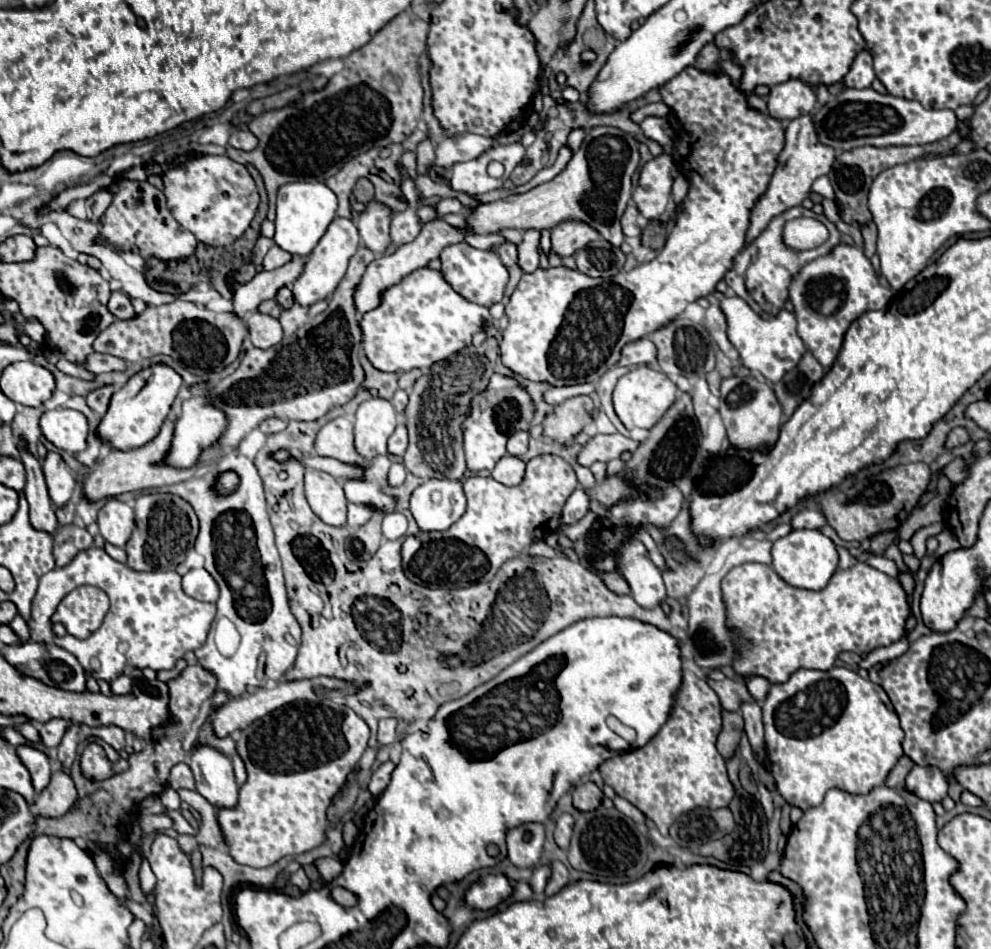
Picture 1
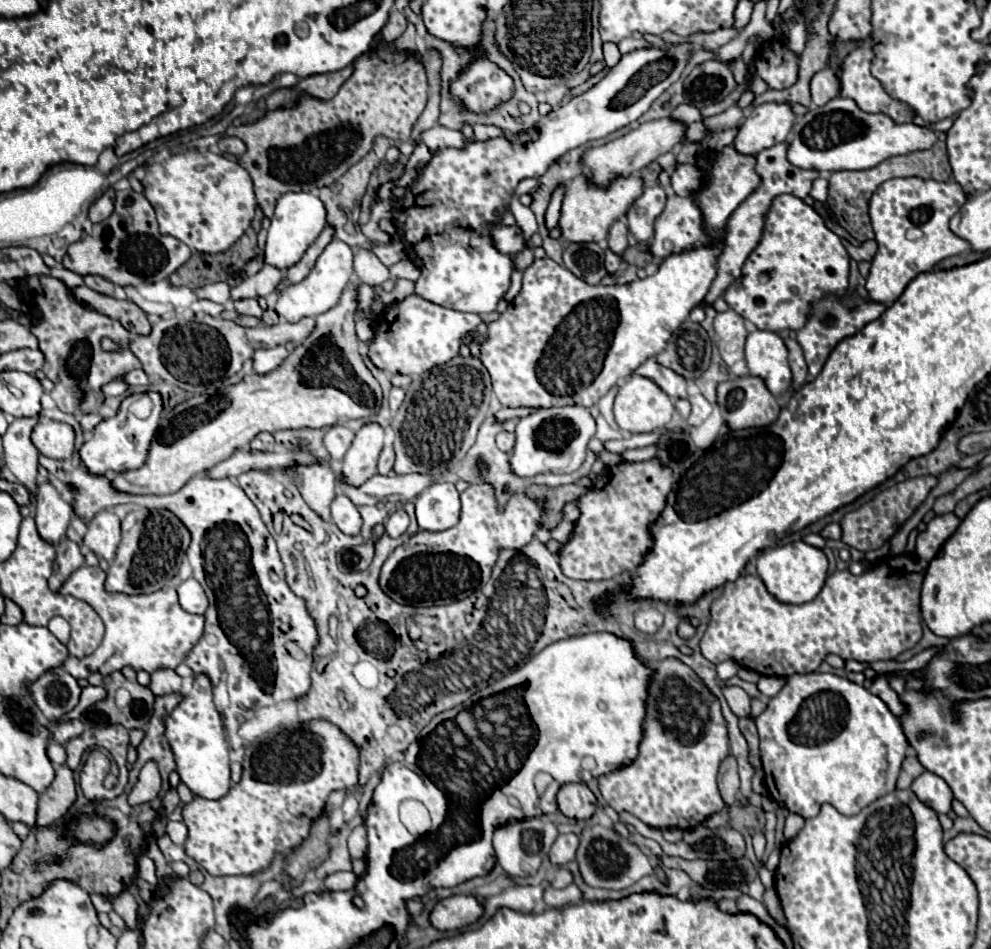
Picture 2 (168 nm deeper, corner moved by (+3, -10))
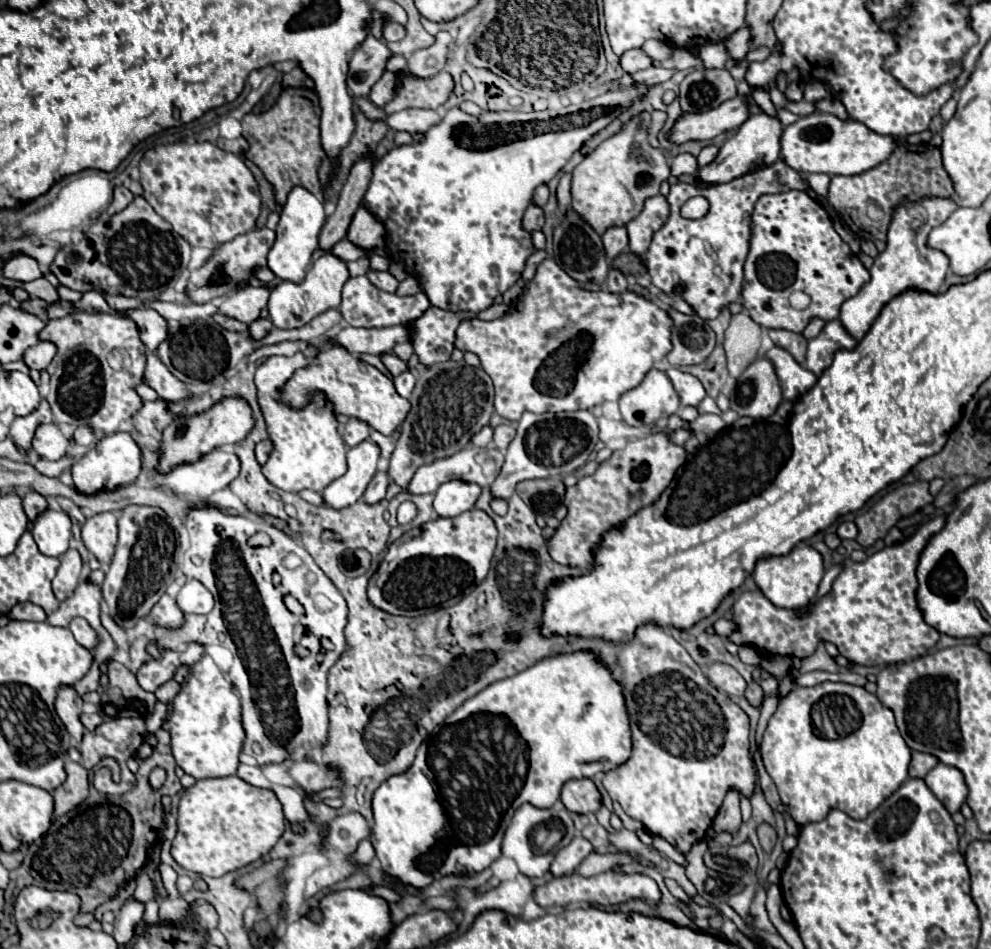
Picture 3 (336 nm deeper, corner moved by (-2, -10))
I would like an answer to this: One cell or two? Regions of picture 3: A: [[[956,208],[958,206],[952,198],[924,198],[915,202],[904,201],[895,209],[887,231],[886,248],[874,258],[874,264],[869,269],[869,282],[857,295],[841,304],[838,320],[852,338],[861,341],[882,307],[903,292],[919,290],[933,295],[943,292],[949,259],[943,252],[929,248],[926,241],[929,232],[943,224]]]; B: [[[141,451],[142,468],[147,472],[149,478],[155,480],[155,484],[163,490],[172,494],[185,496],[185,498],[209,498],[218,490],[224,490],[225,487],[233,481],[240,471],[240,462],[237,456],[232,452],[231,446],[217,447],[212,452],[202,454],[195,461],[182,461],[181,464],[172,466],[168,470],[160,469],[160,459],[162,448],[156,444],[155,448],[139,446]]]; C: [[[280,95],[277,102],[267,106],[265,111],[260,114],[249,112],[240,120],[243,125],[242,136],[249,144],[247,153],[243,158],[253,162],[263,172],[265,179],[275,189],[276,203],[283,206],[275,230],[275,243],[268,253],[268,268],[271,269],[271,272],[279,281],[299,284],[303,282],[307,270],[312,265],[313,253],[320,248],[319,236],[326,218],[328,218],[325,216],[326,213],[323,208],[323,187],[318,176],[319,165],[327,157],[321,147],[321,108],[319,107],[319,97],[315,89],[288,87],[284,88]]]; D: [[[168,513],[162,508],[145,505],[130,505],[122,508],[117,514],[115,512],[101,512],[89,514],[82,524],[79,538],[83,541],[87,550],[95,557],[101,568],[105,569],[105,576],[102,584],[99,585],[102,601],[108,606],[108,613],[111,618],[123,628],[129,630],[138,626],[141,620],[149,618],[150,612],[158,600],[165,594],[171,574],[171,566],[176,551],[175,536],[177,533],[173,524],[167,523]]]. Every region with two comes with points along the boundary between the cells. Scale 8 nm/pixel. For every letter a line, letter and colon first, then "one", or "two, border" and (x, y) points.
A: one
B: one
C: two, border (322, 199), (317, 198), (303, 186), (296, 185), (286, 195), (284, 202), (281, 204)
D: two, border (118, 514), (117, 541), (114, 546), (112, 559), (104, 568)

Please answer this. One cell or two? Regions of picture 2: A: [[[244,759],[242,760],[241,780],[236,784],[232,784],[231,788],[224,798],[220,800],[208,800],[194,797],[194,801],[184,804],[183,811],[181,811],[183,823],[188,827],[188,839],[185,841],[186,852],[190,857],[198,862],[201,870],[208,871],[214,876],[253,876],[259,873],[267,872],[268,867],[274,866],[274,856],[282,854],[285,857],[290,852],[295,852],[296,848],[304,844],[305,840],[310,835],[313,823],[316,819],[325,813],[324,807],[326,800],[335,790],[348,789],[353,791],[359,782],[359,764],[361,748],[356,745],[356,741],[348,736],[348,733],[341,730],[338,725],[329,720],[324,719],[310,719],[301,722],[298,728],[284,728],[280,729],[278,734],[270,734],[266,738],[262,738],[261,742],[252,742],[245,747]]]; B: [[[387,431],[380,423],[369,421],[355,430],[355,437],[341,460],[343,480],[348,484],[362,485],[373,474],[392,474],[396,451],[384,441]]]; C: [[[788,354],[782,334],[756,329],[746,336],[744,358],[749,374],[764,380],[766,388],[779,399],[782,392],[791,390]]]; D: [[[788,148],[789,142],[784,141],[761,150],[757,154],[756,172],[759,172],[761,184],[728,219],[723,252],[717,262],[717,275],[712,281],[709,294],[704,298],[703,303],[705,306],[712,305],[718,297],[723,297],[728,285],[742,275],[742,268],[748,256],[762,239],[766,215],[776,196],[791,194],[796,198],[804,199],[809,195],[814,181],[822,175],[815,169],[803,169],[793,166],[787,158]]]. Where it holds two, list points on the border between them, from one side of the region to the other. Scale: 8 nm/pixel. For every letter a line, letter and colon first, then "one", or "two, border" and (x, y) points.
A: one
B: two, border (386, 442), (379, 451), (377, 472)
C: one
D: one

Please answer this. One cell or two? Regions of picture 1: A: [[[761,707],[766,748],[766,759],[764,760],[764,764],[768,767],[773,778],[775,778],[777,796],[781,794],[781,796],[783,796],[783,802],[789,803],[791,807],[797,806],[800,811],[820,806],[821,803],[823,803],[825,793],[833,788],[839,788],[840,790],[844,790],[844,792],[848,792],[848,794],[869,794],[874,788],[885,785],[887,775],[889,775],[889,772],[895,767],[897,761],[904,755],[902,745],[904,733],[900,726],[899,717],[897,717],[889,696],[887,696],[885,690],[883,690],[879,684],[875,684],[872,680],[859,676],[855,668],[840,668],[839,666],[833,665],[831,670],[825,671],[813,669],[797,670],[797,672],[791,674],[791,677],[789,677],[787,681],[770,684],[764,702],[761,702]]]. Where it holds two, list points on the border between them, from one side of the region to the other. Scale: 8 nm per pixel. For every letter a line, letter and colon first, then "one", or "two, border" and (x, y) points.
A: one

